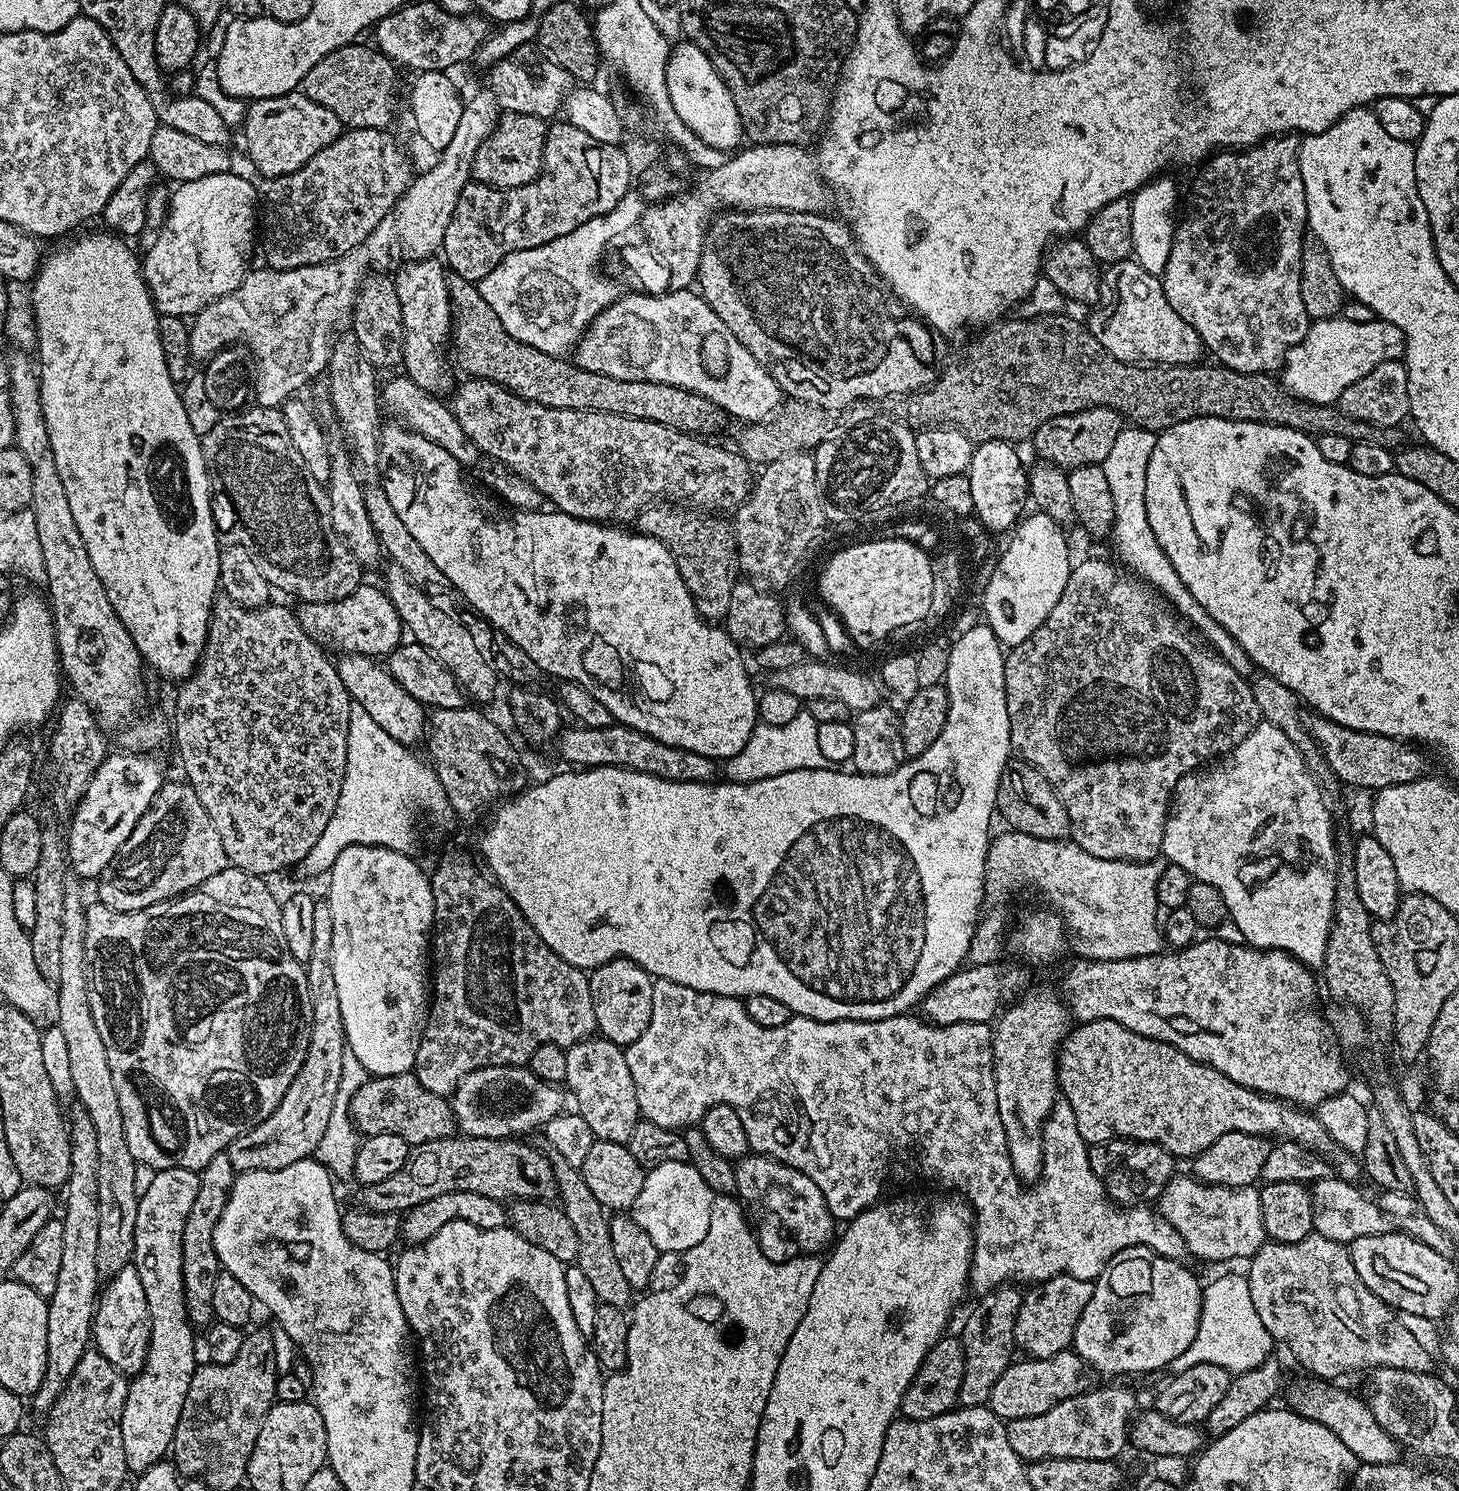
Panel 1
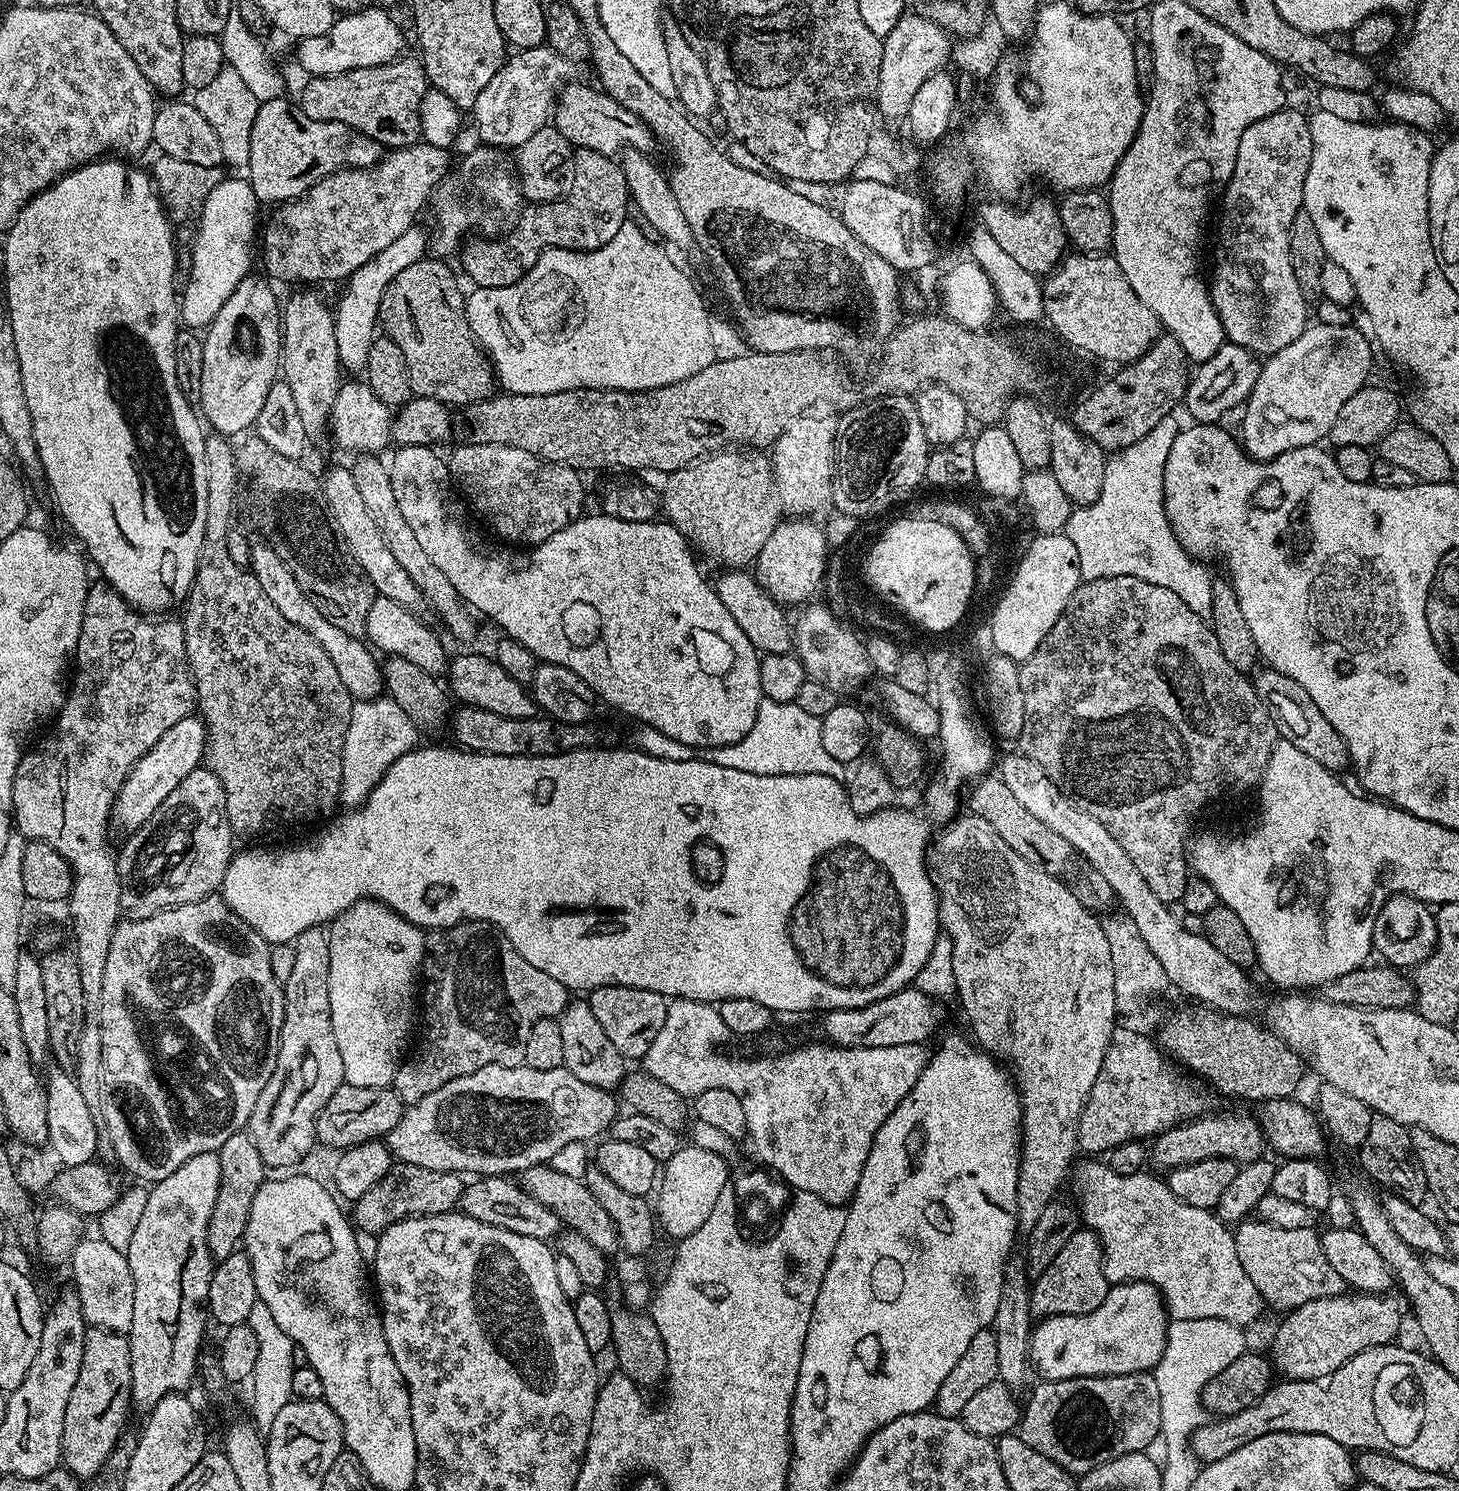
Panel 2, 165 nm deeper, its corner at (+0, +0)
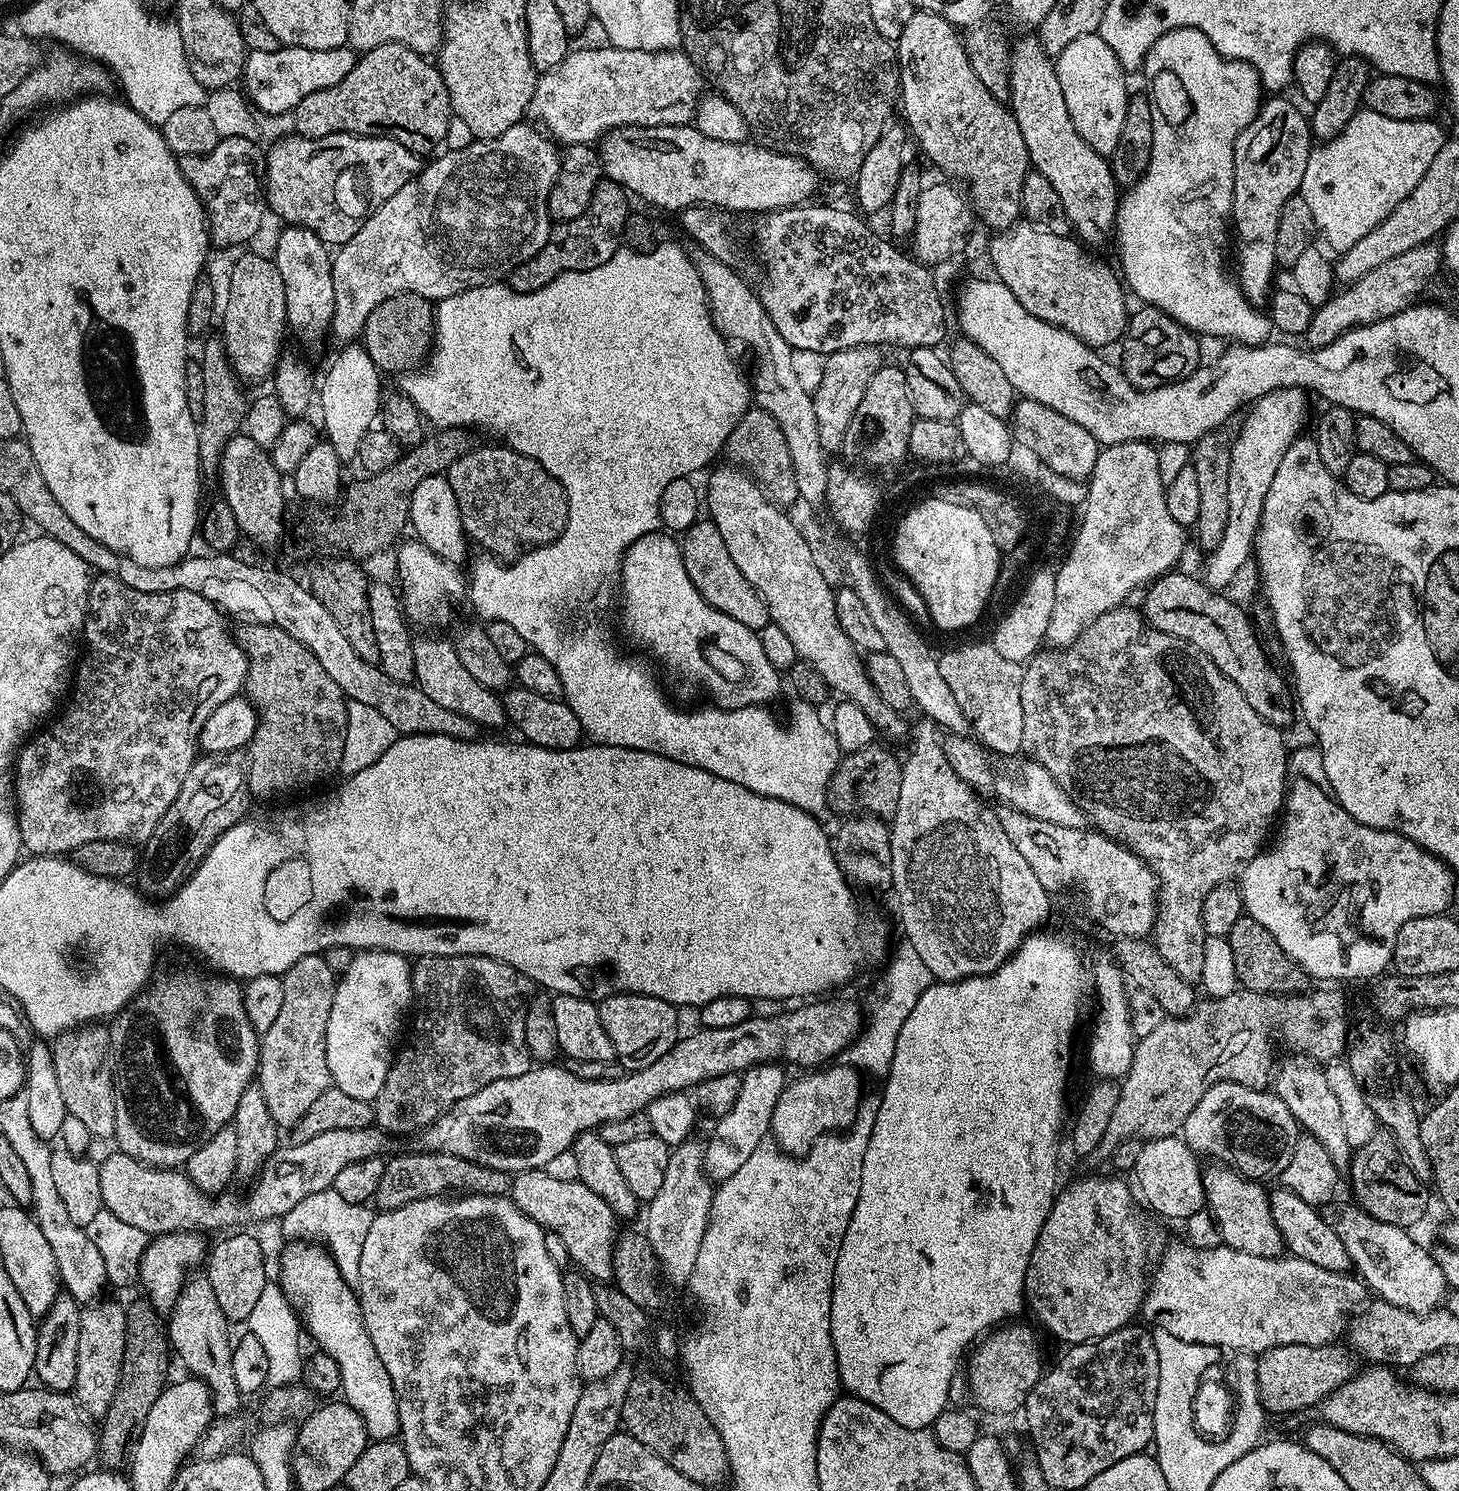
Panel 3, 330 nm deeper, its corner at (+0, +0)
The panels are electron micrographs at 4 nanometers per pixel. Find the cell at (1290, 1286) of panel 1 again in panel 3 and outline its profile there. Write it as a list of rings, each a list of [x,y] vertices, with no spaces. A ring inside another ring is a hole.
[[[1227,1166],[1205,1167],[1204,1203],[1207,1211],[1212,1213],[1221,1241],[1234,1250],[1259,1256],[1280,1256],[1285,1251],[1284,1240],[1280,1237],[1278,1226],[1270,1214],[1268,1192],[1263,1183],[1248,1180]]]

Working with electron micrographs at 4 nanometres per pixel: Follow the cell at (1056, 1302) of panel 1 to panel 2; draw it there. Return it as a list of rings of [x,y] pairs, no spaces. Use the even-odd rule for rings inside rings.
[[[1078,1230],[1035,1277],[1031,1285],[1032,1311],[1040,1318],[1085,1316],[1087,1312],[1093,1312],[1102,1306],[1102,1298],[1106,1298],[1109,1287],[1104,1273],[1104,1250],[1100,1246],[1100,1239],[1093,1232]]]

